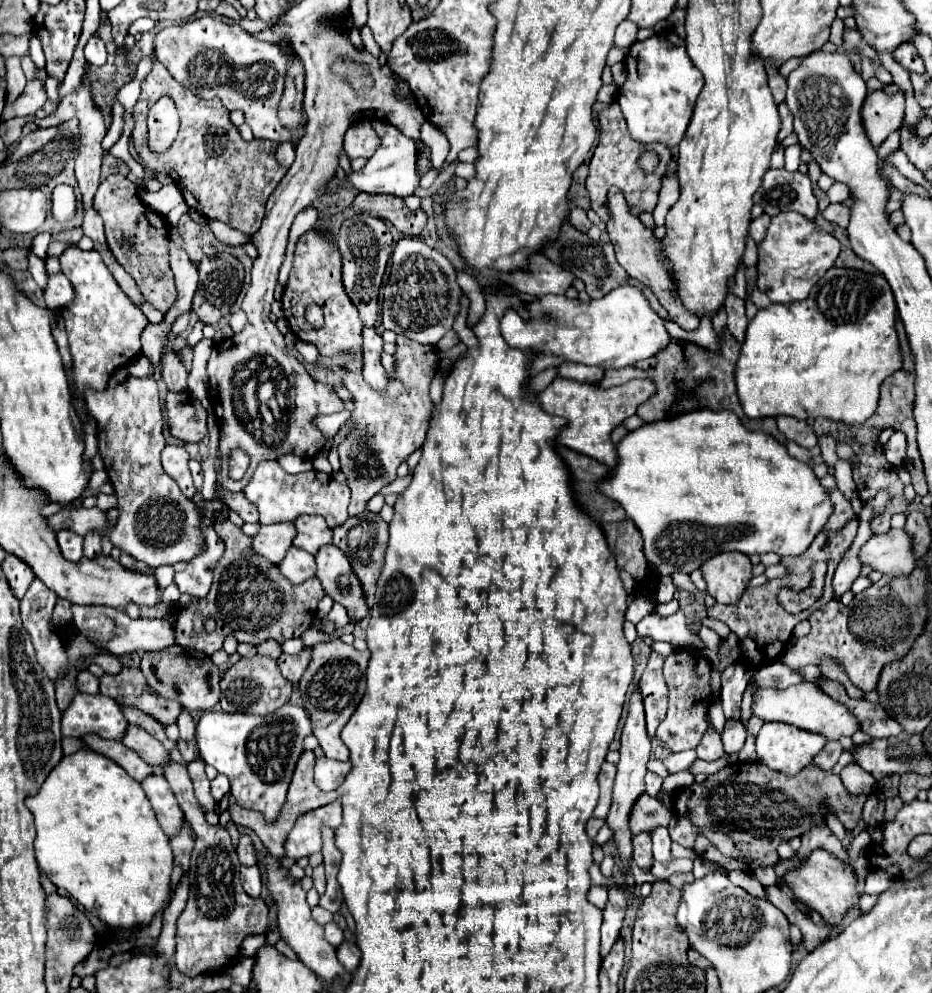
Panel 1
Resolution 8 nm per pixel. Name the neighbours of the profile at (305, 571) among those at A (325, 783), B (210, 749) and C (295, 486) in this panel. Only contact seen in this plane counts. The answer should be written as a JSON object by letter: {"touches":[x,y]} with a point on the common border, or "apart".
{"A":"apart","B":"apart","C":"apart"}

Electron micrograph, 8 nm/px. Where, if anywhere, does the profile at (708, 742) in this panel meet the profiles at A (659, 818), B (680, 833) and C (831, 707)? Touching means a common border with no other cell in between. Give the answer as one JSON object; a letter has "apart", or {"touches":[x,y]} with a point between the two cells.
{"A":"apart","B":"apart","C":"apart"}

